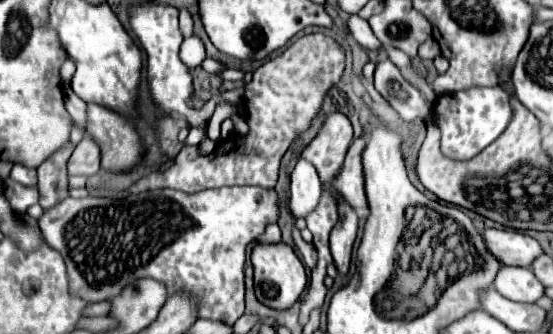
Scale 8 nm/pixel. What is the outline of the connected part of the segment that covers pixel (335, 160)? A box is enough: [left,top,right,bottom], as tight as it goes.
[302,112,352,184]

